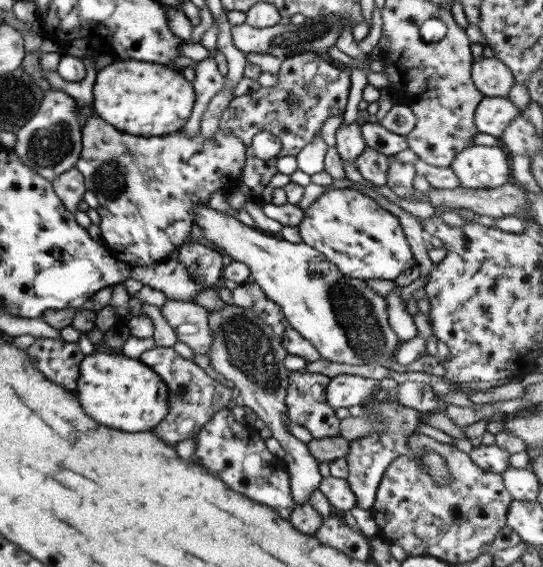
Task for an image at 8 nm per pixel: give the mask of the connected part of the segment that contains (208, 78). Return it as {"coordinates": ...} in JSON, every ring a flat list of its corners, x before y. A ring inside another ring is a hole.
{"coordinates":[[212,56,198,61,195,67,195,79,193,81,194,93,196,93,195,105,182,131,190,138,197,135,202,124,203,114,207,111,210,99,220,93,226,85,226,78,218,72,216,60]]}

